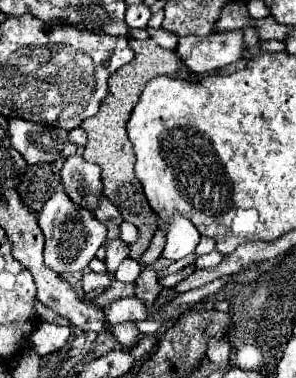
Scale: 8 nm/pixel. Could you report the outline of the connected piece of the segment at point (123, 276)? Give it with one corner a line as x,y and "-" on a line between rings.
126,258
120,266
118,266
118,272
116,272
116,280
120,282
134,282
138,276
140,276
140,264
136,260
130,260

